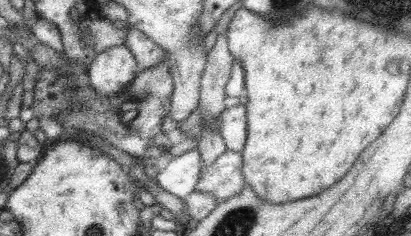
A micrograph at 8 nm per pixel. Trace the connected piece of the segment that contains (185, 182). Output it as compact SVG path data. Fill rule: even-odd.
M193 149L183 152L181 156L173 157L160 166L154 177L156 184L183 201L191 191L195 191L195 183L202 174L200 156L199 152Z

